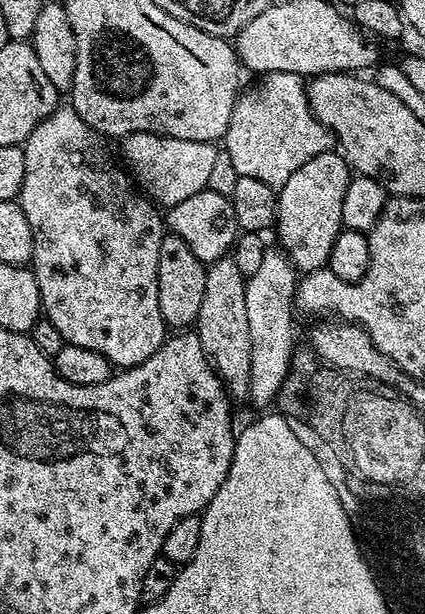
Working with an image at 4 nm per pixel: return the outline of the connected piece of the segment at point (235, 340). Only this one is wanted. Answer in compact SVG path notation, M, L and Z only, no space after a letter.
M233 256L221 257L206 266L204 303L200 303L196 332L214 372L235 402L245 402L250 395L250 336L248 307L244 307L245 294L246 278L240 267L236 267Z

